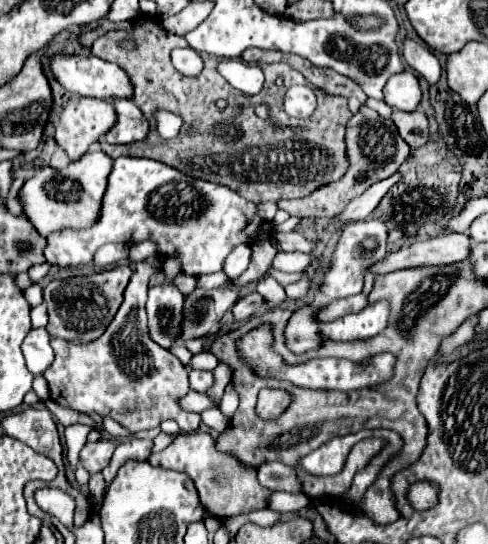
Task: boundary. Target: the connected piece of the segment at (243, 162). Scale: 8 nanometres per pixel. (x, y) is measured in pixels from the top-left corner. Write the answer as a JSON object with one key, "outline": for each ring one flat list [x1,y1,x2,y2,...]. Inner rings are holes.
{"outline":[[148,21,146,29,136,27,132,31,110,31,94,41,92,45,94,57,118,63,120,69,128,73,134,89,132,101,138,105,138,109,142,109,146,119,150,119,150,113,154,109,174,111,178,117,182,117,180,133,174,139,160,139,150,125,150,133,142,141,134,141,130,145,102,143,102,151,106,155,110,155,112,159,120,155,160,159,160,163,166,163,194,179,226,185,228,189,238,191,252,203,304,197,312,193,316,187,328,185,340,179,340,175,344,175,348,167,344,151,346,149,344,131,348,119,352,117,348,101,344,97,332,97,316,89,314,93,318,97,318,107,314,115,310,115,308,119,294,119,284,113,282,101,290,85,298,83,308,85,308,81,298,71,294,71,284,63,262,65,262,71,266,75,264,89,258,95,242,95,240,91,232,89,228,81,216,71,216,63,222,61,220,57,202,53,204,69,198,77,186,77,178,73,170,63,170,51,174,47,186,47,186,45,188,43,184,37,166,33,166,29,162,29,162,25,154,21],[124,39,134,41,136,47,130,51,120,47],[278,77,284,79,282,87,276,85],[220,97,228,101,224,113,216,109,216,101],[262,101,270,109,270,121,260,119,254,113,254,109],[294,125,302,125,308,131,294,135,290,129],[188,129,194,129,194,137,188,135]]}

